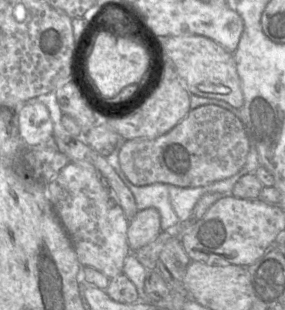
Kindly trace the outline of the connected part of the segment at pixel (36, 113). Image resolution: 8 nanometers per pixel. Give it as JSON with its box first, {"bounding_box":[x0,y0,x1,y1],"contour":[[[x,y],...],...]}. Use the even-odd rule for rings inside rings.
{"bounding_box":[18,99,53,147],"contour":[[[37,99],[25,103],[18,113],[19,135],[26,147],[51,143],[53,120],[47,106]]]}

